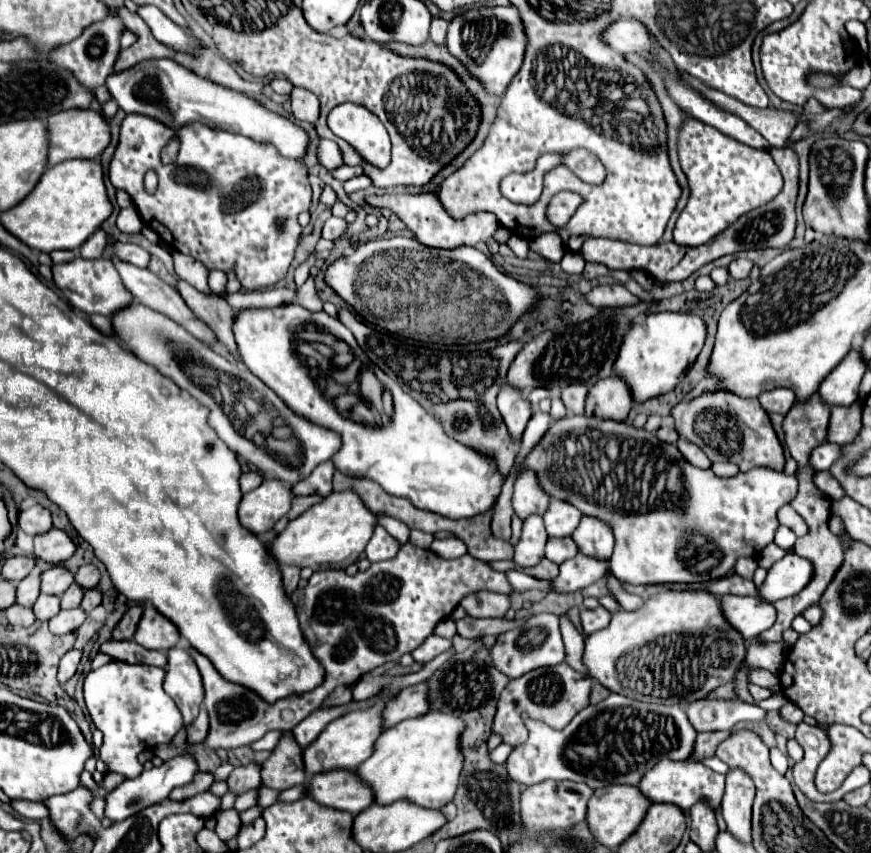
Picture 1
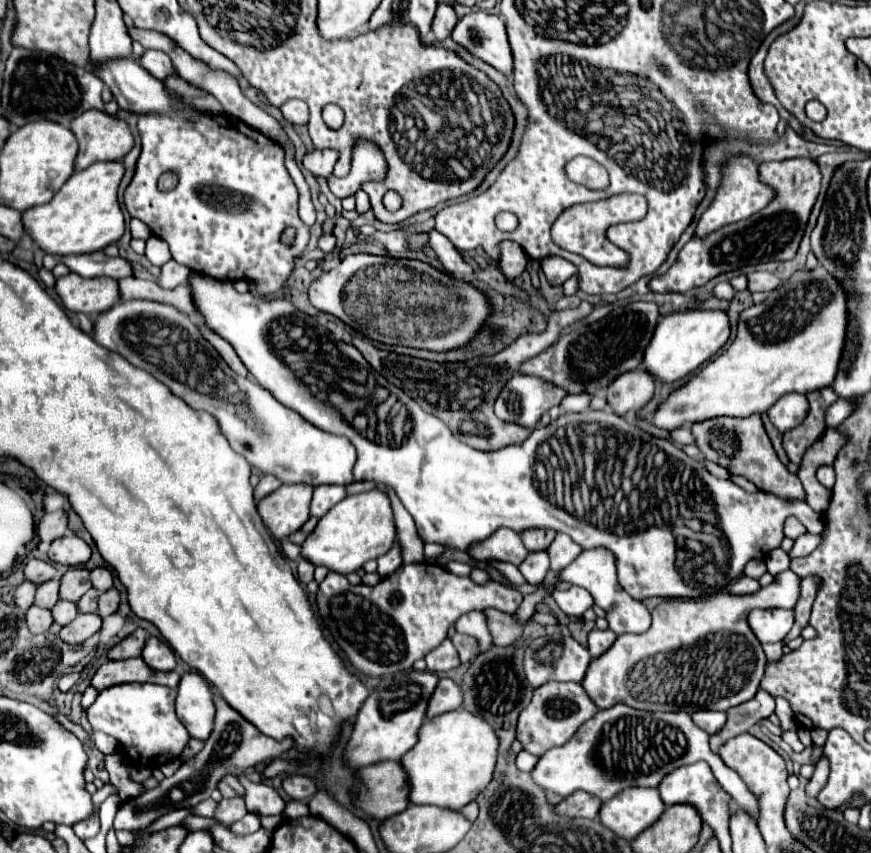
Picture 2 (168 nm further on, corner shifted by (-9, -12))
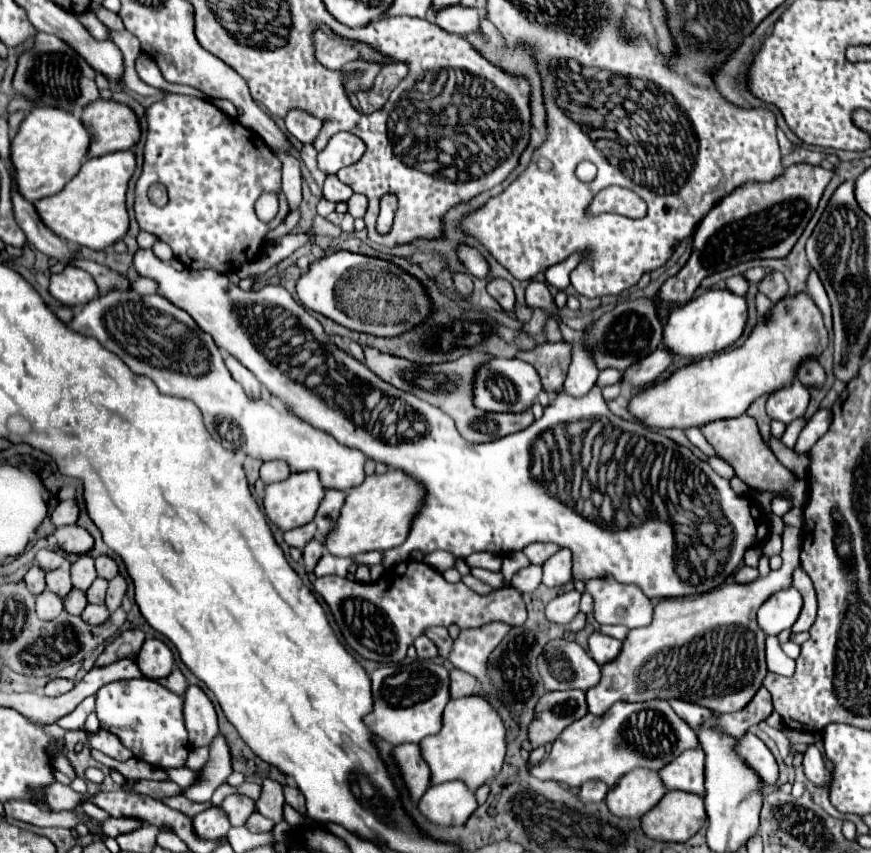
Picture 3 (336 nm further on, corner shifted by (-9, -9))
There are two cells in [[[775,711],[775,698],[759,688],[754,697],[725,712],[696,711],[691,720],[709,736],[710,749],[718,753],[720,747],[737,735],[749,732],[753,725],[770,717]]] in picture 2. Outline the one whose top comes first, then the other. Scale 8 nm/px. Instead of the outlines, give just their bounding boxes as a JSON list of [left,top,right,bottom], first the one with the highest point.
[[709,688,775,754],[691,711,727,736]]

